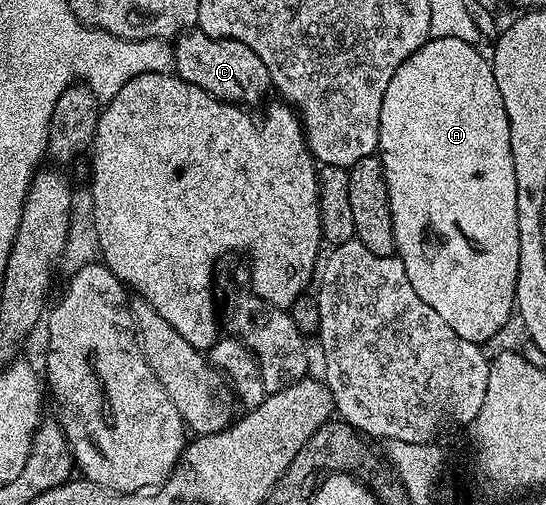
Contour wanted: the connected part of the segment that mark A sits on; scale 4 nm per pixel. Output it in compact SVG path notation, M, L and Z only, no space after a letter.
M431 37L425 41L400 67L396 67L396 75L392 75L392 83L388 83L388 91L384 91L384 103L380 103L380 139L378 153L382 159L382 170L388 187L388 203L392 211L392 231L396 235L396 255L404 263L404 271L408 271L408 283L412 283L416 295L460 335L460 339L468 339L479 343L487 343L516 313L516 283L520 267L520 231L518 230L518 188L516 187L516 167L512 159L512 143L510 142L510 124L508 111L504 111L504 99L500 95L500 87L496 87L494 66L478 54L473 45L464 43L464 39L451 37Z

